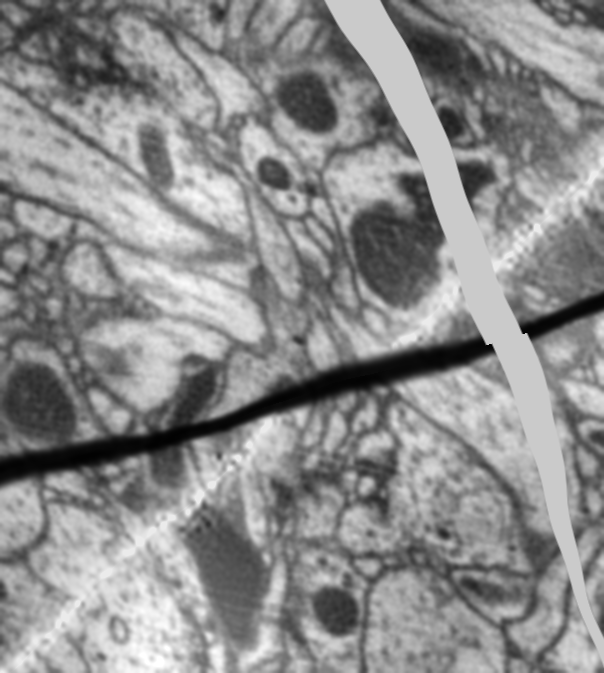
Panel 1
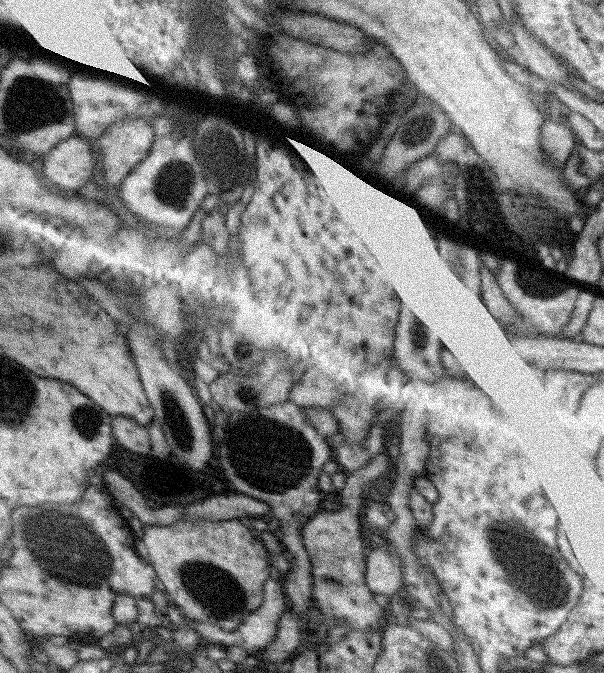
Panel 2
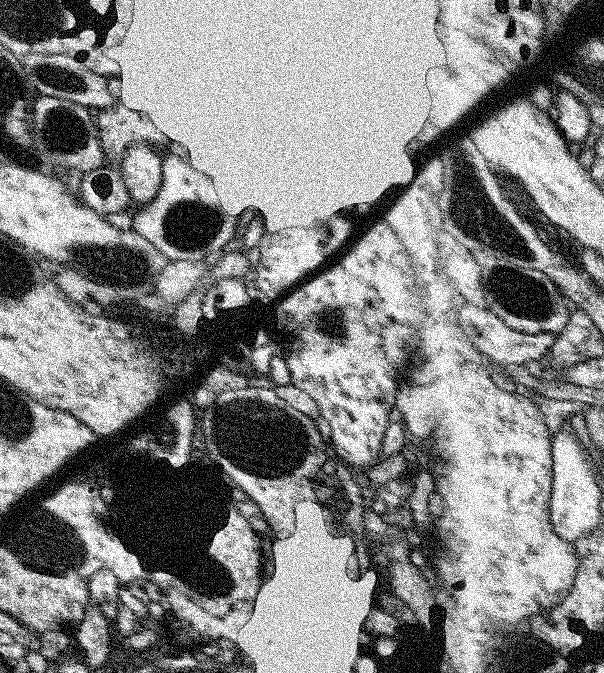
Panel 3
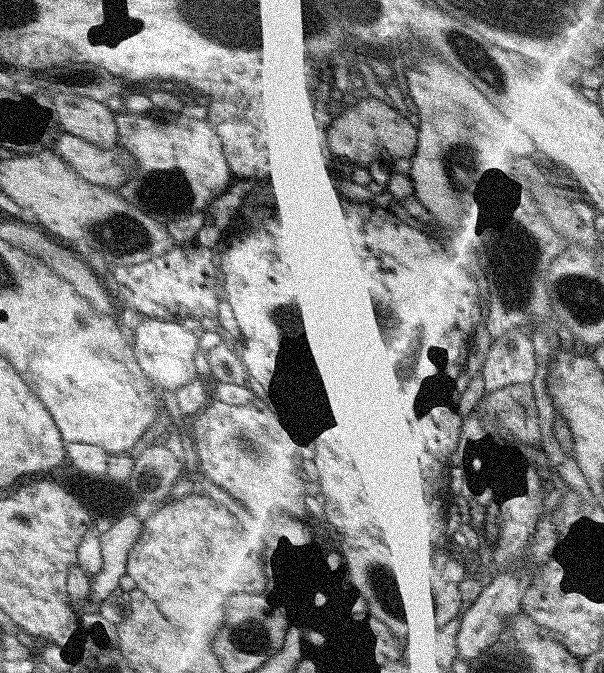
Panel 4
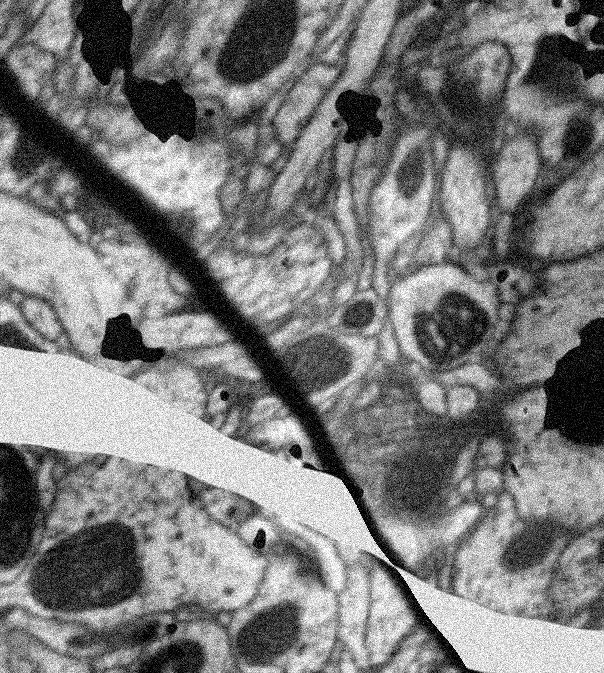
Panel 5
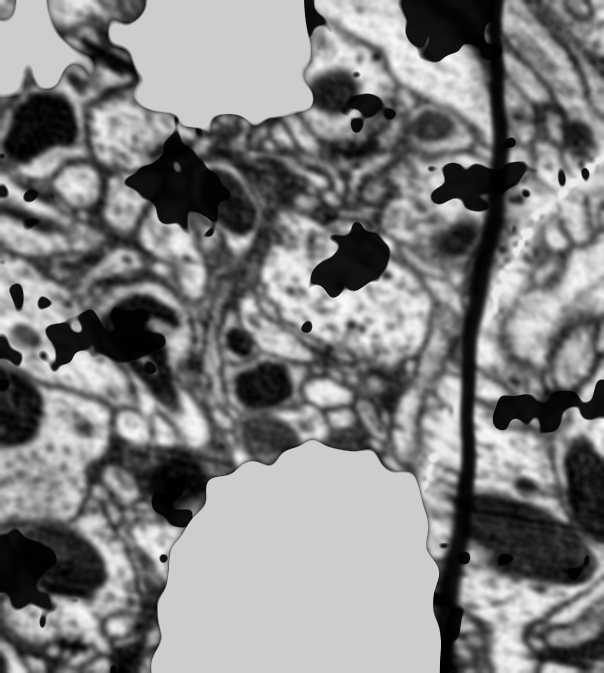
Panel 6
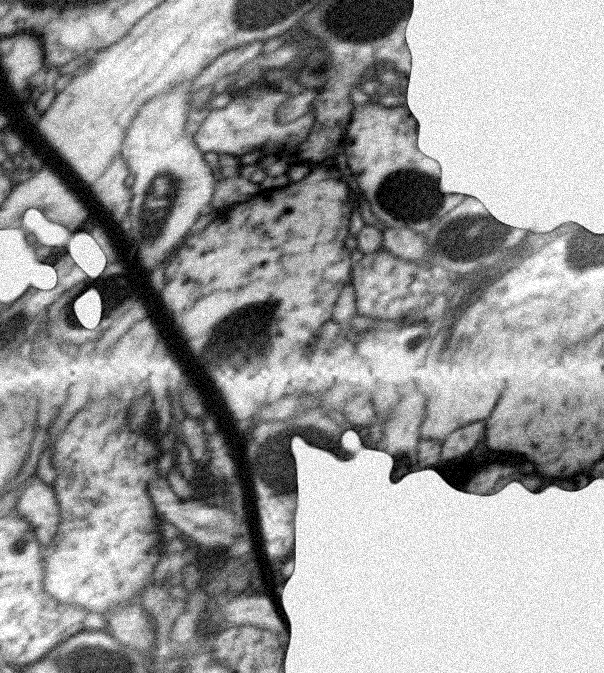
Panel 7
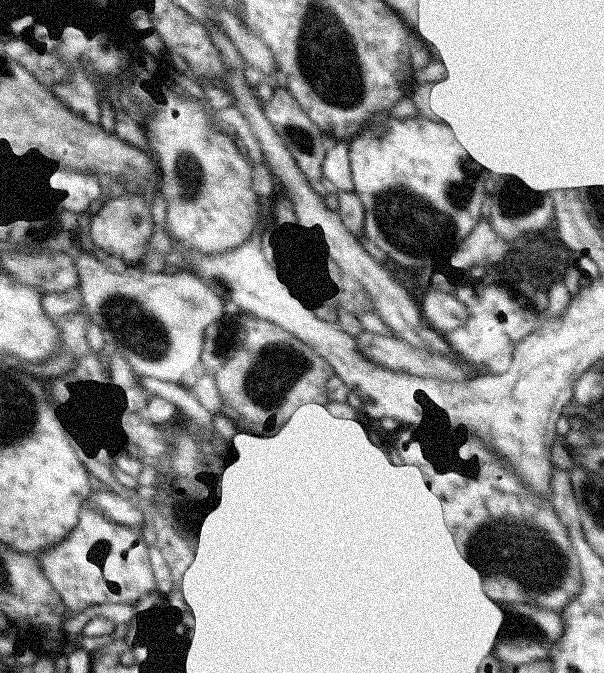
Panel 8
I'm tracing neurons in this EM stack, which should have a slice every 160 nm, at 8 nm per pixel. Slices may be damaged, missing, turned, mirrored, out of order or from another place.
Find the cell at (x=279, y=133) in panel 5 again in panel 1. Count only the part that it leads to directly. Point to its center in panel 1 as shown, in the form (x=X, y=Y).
(x=279, y=176)

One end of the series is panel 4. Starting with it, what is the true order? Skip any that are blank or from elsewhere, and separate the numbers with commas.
4, 7, 3, 2, 6, 5, 8, 1

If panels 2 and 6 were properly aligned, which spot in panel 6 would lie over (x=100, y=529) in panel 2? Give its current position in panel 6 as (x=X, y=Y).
(x=94, y=537)

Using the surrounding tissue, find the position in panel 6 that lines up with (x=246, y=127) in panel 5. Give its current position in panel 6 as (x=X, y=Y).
(x=346, y=158)

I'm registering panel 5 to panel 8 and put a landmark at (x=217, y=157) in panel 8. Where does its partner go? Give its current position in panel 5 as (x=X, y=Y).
(x=389, y=123)

